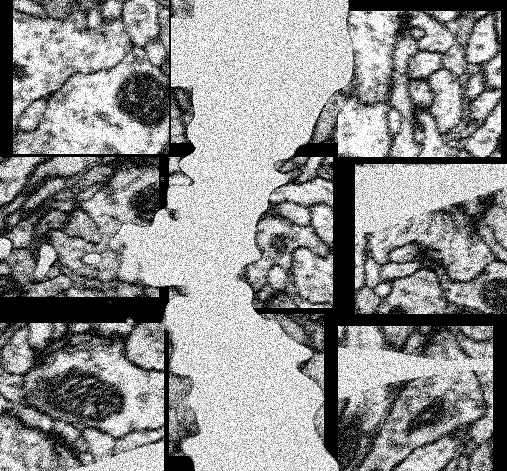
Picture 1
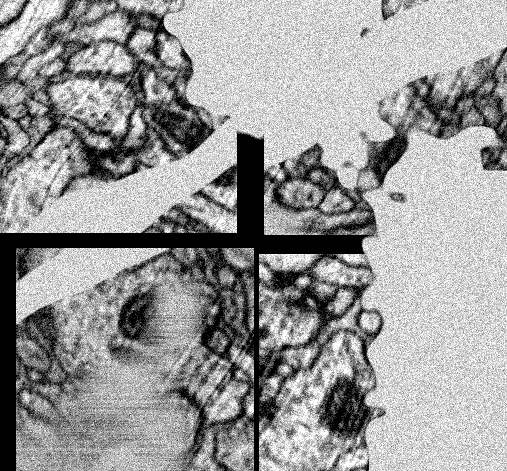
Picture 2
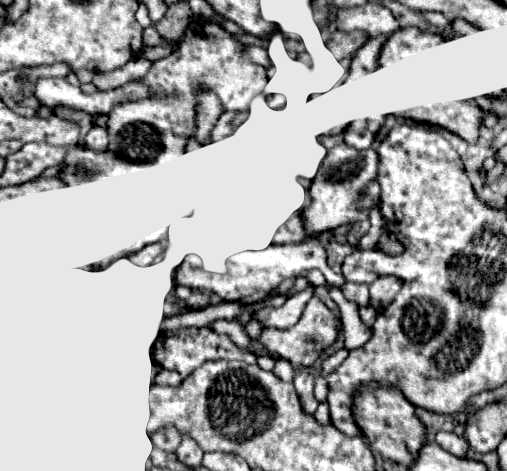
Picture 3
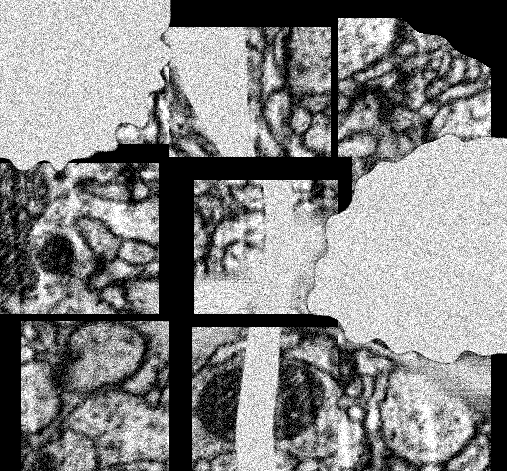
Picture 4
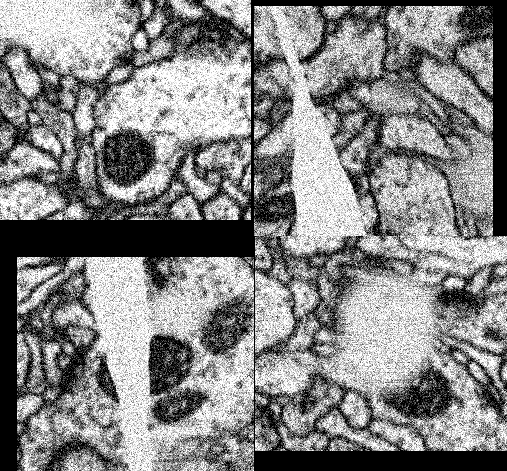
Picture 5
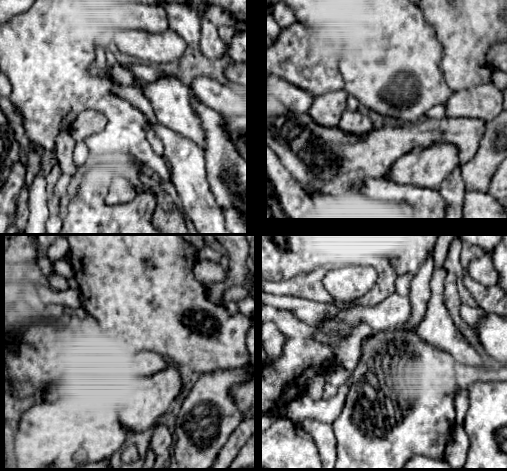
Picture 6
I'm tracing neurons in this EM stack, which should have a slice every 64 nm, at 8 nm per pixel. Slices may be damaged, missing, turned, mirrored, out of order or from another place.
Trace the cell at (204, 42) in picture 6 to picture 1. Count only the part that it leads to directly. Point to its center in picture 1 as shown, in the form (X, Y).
(438, 37)

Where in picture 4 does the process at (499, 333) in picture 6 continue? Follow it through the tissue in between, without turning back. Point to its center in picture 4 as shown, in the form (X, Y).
(215, 416)

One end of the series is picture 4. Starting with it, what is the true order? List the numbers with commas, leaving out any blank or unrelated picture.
4, 3, 5, 2, 1, 6

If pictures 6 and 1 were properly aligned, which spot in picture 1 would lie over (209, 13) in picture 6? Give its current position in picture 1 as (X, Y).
(403, 47)

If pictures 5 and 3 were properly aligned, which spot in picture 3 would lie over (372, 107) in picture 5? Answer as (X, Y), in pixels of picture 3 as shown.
(363, 39)

